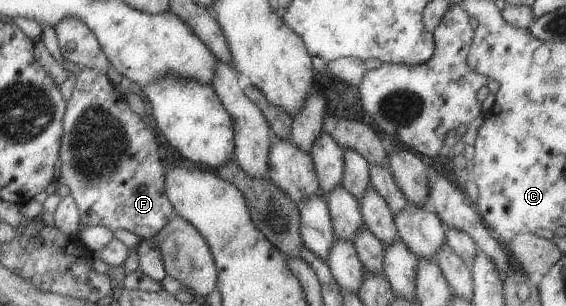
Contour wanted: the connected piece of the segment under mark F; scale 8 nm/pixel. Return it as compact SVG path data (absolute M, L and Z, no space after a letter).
M78 66L74 76L72 96L65 103L65 113L61 122L63 135L56 164L57 181L70 190L76 203L80 224L103 226L109 231L123 229L140 240L154 238L160 229L176 216L164 192L164 161L162 148L153 127L133 113L105 74L97 70Z

